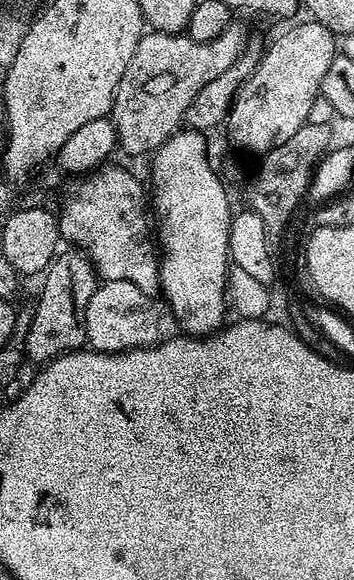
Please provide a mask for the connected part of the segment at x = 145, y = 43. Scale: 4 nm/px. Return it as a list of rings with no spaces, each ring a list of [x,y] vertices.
[[[232,21],[225,33],[213,37],[208,43],[191,39],[185,33],[170,35],[154,29],[142,35],[135,55],[125,73],[121,73],[109,116],[115,124],[115,138],[121,151],[127,155],[146,156],[169,141],[169,137],[184,126],[193,97],[197,97],[213,77],[225,73],[225,69],[243,54],[248,43],[247,31],[239,21]]]

